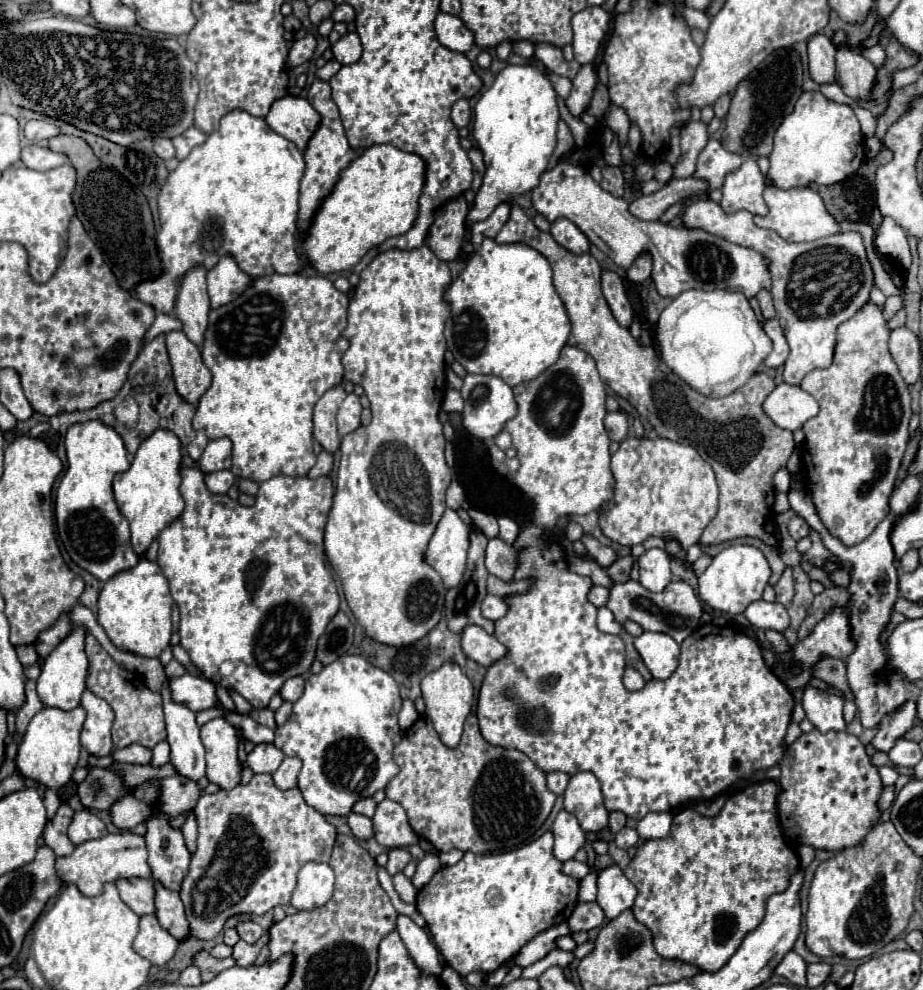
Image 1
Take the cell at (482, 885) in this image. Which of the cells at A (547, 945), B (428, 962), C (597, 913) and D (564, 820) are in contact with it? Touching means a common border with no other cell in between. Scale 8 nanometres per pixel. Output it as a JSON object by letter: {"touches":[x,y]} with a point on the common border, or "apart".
{"A":{"touches":[536,935]},"B":{"touches":[435,945]},"C":{"touches":[572,912]},"D":{"touches":[553,846]}}

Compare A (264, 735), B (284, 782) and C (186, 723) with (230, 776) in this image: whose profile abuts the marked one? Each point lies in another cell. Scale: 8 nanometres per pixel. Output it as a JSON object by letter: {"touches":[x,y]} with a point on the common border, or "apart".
{"A":{"touches":[231,724]},"B":"apart","C":{"touches":[204,750]}}

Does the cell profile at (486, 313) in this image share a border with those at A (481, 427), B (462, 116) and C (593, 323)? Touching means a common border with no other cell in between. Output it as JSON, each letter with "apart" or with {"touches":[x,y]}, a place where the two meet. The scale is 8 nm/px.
{"A":{"touches":[491,375]},"B":"apart","C":{"touches":[552,278]}}

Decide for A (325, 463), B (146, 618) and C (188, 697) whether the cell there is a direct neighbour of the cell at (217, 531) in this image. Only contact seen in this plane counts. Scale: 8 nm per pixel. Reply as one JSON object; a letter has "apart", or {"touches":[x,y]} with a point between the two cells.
{"A":{"touches":[317,476]},"B":{"touches":[166,580]},"C":{"touches":[209,679]}}

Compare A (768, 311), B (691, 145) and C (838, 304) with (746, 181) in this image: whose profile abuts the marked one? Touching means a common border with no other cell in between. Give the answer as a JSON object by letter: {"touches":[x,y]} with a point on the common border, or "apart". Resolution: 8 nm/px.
{"A":"apart","B":"apart","C":{"touches":[736,211]}}

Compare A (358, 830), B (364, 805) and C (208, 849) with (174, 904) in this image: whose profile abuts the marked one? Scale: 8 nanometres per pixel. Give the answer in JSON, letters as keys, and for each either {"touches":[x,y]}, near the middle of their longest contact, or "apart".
{"A":"apart","B":"apart","C":{"touches":[185,914]}}

